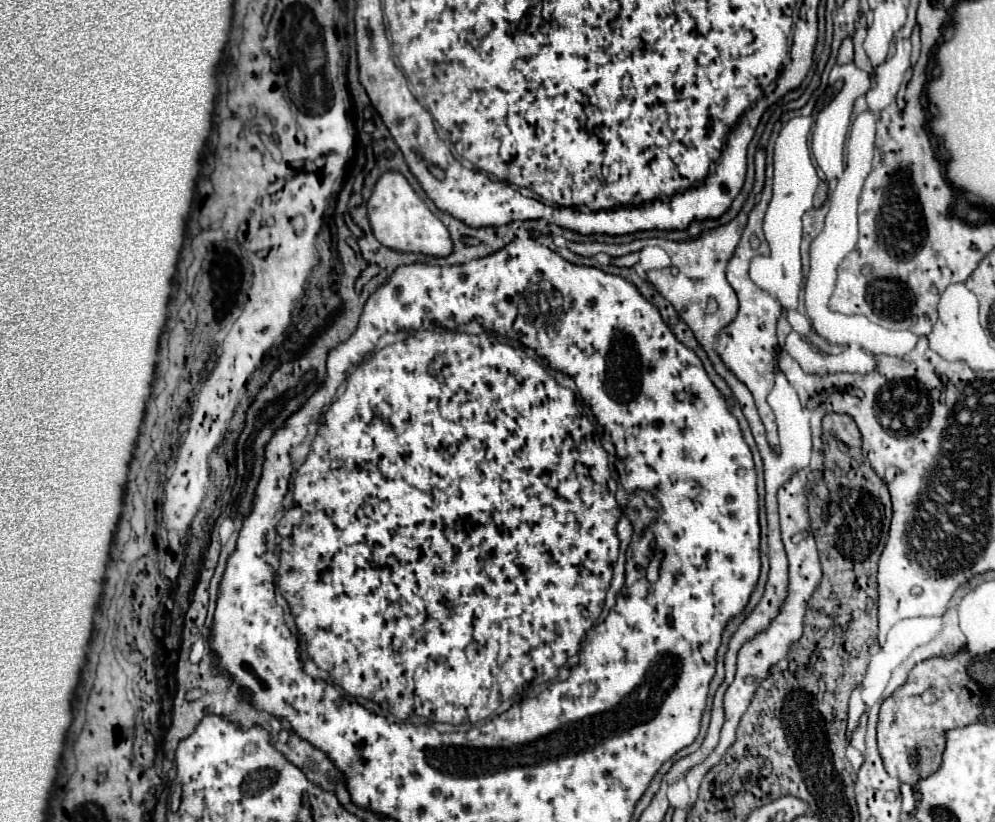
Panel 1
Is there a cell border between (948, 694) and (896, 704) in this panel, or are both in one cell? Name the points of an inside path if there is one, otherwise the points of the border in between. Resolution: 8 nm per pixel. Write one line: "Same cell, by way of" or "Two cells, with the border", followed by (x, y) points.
Same cell, by way of (929, 711)

